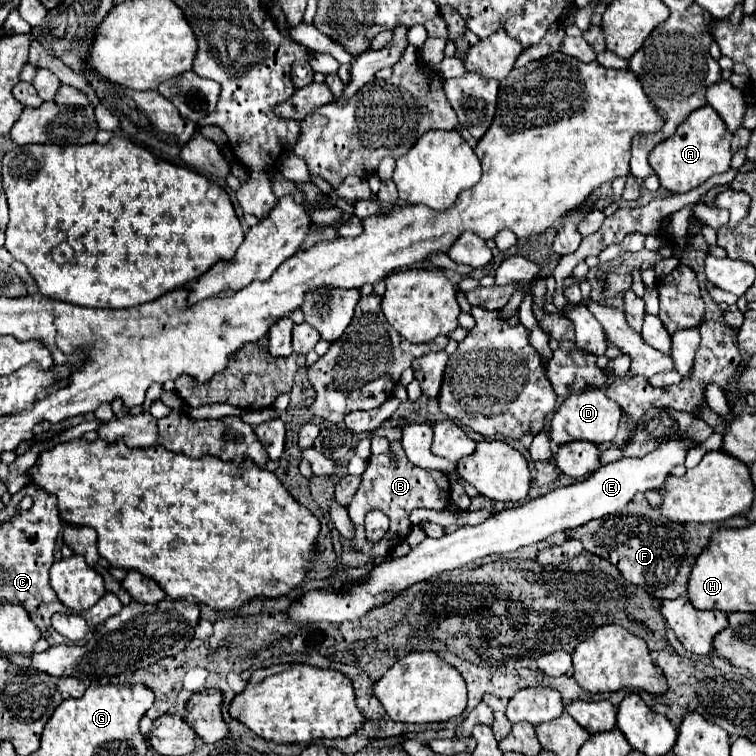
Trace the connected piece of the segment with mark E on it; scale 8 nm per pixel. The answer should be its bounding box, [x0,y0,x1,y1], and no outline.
[288,437,696,623]

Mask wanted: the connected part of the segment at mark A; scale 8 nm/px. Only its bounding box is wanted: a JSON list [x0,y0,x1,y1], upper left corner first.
[648,105,732,193]

